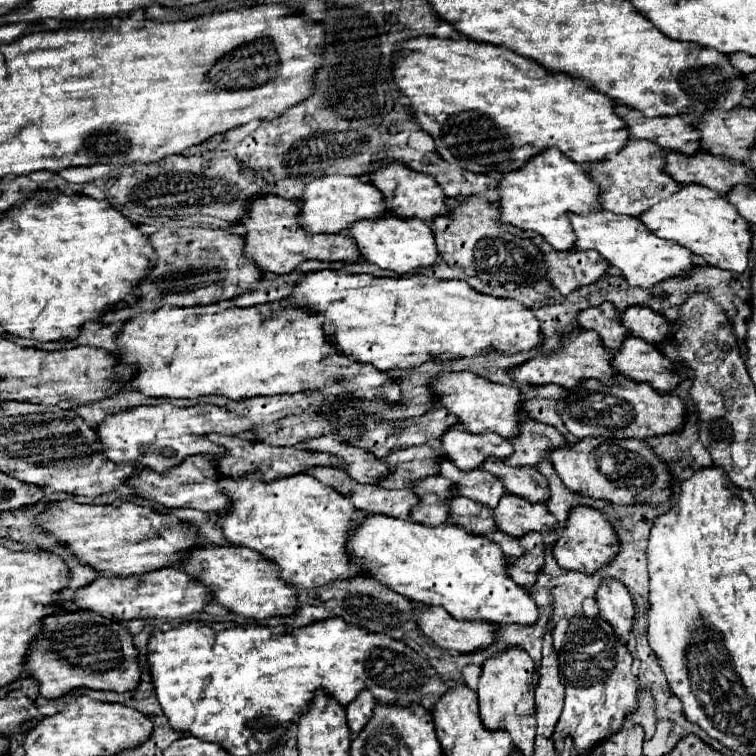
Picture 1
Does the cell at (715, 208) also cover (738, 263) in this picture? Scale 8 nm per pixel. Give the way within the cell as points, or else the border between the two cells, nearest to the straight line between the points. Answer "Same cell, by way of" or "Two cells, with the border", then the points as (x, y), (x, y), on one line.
Same cell, by way of (737, 253)

